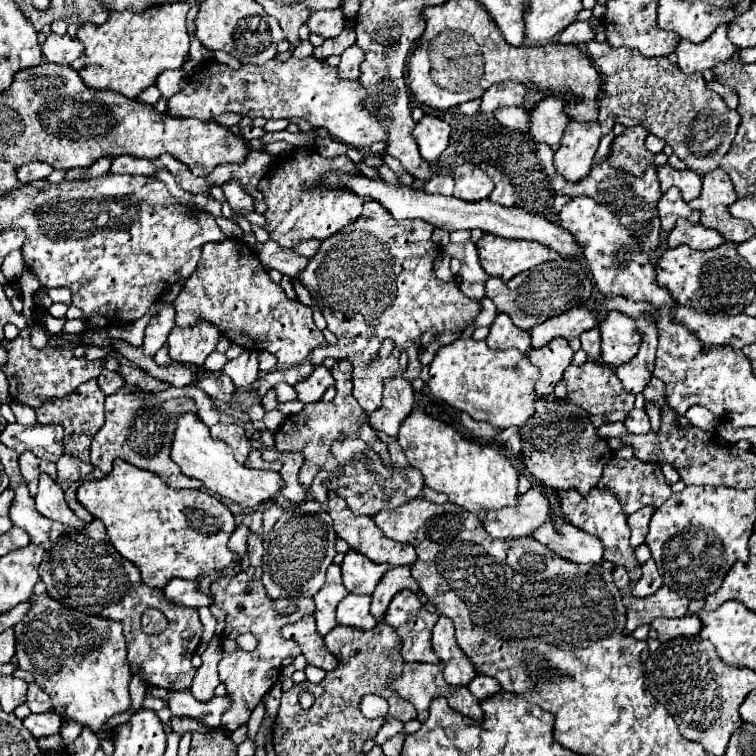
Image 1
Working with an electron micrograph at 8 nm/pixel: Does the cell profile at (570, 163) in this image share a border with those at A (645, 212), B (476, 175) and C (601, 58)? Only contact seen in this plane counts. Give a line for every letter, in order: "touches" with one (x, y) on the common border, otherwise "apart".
A: touches (572, 181)
B: apart
C: touches (607, 118)

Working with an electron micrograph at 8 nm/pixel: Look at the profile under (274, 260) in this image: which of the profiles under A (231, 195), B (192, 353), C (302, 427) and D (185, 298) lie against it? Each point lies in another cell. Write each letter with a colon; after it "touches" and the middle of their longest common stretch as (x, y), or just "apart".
A: apart
B: apart
C: apart
D: touches (259, 260)

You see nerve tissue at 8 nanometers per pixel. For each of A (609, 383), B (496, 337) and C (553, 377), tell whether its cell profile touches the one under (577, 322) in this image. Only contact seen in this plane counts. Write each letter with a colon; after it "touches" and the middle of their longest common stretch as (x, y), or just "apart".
A: apart
B: touches (530, 340)
C: touches (550, 341)

